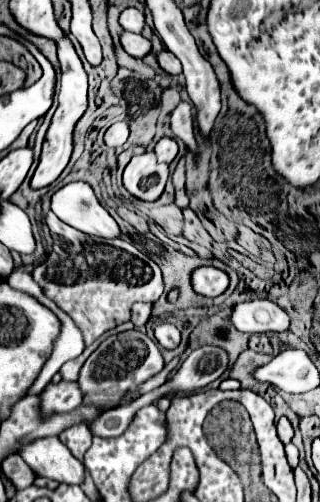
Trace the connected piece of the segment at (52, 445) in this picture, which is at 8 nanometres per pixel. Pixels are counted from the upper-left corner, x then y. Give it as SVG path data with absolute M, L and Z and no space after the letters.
M37 438L19 448L19 456L37 476L45 476L63 484L83 482L83 464L57 438Z

